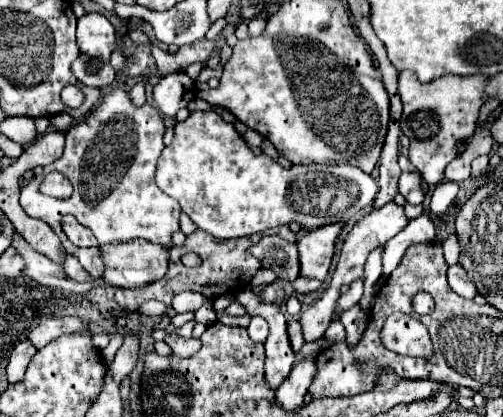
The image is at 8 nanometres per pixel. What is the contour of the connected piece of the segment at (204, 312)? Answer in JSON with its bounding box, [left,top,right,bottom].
[194,306,216,324]

